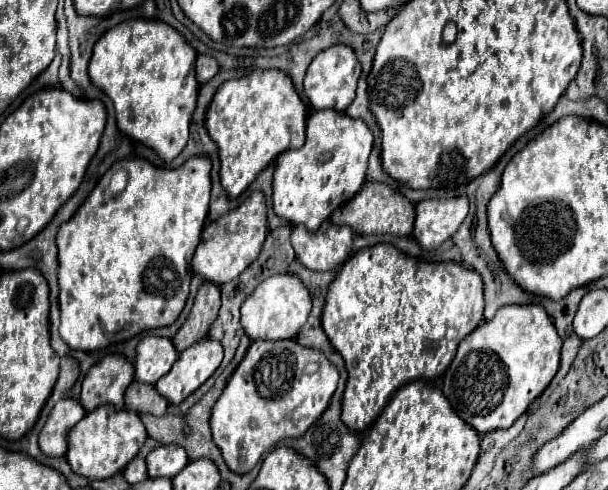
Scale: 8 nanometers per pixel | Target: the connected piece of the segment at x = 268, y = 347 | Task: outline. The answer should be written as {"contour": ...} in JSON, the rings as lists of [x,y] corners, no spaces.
{"contour":[[[282,339],[282,341],[254,341],[234,371],[234,375],[228,379],[228,385],[224,387],[224,393],[216,401],[210,417],[210,429],[212,439],[220,447],[222,457],[226,465],[234,473],[248,473],[256,467],[260,457],[270,451],[280,439],[286,437],[300,437],[306,433],[306,429],[320,419],[324,409],[328,407],[336,385],[338,385],[340,373],[326,359],[326,355],[318,349],[310,349],[300,345],[296,339]]]}

